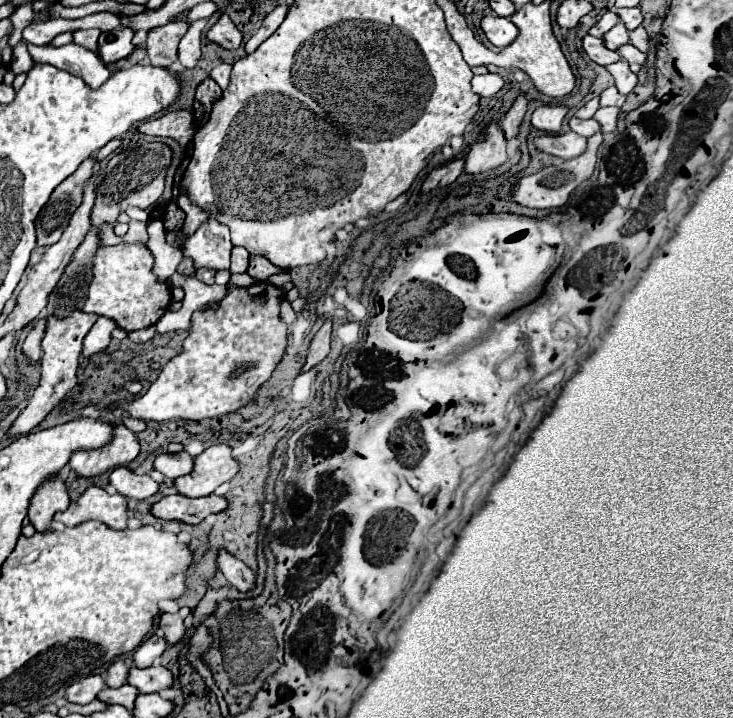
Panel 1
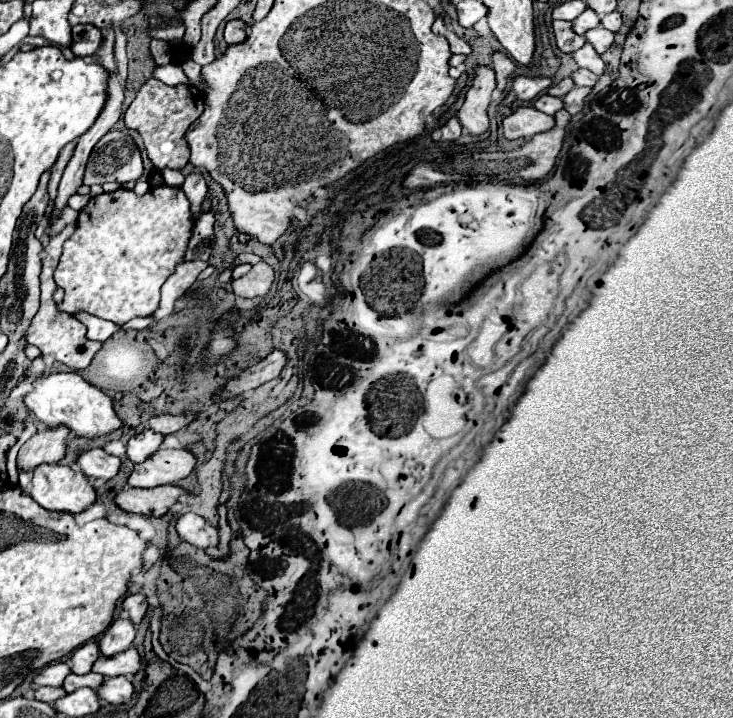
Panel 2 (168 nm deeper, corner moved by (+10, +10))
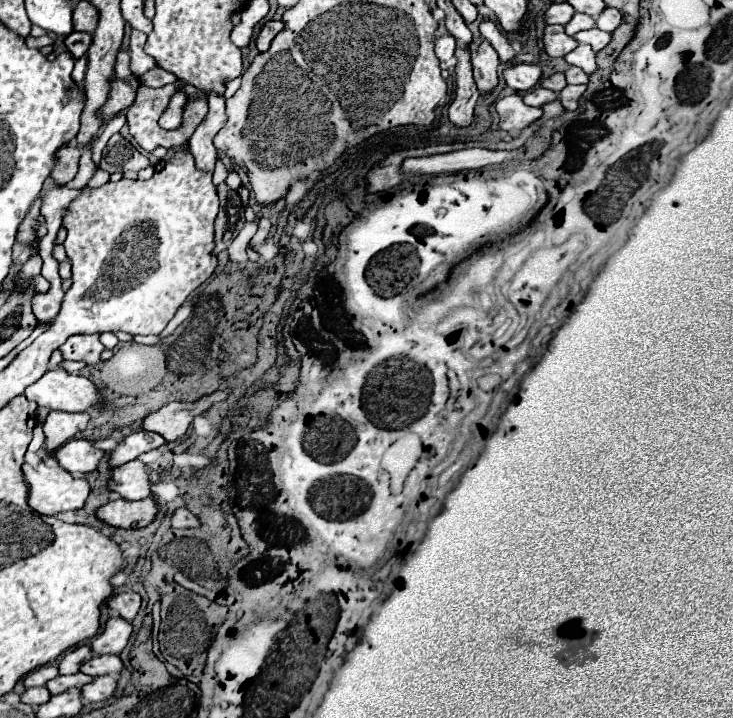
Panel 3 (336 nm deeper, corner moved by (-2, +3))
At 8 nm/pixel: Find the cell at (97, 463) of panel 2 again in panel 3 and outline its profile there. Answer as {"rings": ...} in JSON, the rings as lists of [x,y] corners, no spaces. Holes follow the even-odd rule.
{"rings":[[[72,439],[66,445],[62,445],[54,453],[54,457],[72,475],[88,475],[88,473],[96,471],[98,463],[106,457],[106,453],[100,451],[100,449],[96,449],[86,439]]]}

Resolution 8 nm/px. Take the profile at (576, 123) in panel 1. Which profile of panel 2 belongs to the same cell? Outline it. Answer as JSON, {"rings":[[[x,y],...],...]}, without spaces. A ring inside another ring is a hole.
{"rings":[[[540,94],[540,96],[532,102],[532,106],[534,106],[536,110],[540,110],[540,112],[550,114],[550,116],[554,116],[560,108],[564,108],[564,106],[562,106],[562,100],[560,100],[560,98],[554,98],[554,96],[550,96],[550,94]]]}

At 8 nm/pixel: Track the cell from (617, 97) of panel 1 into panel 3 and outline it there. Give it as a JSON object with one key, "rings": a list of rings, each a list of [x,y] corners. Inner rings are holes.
{"rings":[[[570,67],[566,71],[566,81],[572,83],[572,85],[588,85],[588,75],[582,71],[582,69],[576,69],[576,67]]]}

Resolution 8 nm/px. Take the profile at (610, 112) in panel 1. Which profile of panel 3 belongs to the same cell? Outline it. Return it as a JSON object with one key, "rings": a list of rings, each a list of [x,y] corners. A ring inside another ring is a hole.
{"rings":[[[566,85],[560,91],[560,103],[568,109],[568,111],[576,111],[578,109],[578,101],[584,95],[586,85]]]}

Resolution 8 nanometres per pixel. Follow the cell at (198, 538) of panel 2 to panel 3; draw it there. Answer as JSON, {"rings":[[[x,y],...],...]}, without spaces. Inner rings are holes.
{"rings":[[[180,507],[174,515],[172,515],[172,527],[176,527],[176,529],[196,529],[196,527],[200,527],[202,523],[200,523],[200,519],[196,517],[196,515],[192,515],[188,509],[184,509],[184,507]]]}

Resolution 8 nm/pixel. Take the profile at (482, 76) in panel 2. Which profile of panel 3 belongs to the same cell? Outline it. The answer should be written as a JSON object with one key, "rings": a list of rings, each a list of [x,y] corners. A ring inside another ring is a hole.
{"rings":[[[482,41],[478,55],[472,57],[474,81],[482,95],[490,95],[498,85],[498,67],[500,59],[488,41]]]}

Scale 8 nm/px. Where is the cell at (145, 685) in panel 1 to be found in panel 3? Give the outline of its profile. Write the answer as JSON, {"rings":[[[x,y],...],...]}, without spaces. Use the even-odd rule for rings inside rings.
{"rings":[[[100,655],[90,659],[86,665],[82,665],[82,673],[100,677],[100,675],[120,675],[124,671],[124,661],[118,655]]]}

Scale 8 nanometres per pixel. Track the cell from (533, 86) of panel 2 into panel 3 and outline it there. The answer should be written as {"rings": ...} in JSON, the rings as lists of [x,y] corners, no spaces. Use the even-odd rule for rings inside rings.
{"rings":[[[528,63],[512,65],[504,69],[504,81],[516,93],[528,93],[540,85],[542,69],[538,65],[528,65]]]}

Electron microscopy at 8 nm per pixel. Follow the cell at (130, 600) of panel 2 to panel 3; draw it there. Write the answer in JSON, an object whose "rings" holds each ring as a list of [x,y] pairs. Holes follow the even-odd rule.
{"rings":[[[126,591],[126,593],[112,595],[106,603],[110,605],[110,611],[114,615],[120,615],[122,619],[132,621],[138,615],[140,607],[142,607],[142,597],[138,593],[134,593],[134,591]]]}

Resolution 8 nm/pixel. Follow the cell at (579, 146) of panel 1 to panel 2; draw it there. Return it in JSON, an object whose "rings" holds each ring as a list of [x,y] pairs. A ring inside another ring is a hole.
{"rings":[[[518,106],[508,116],[502,116],[502,132],[508,140],[530,138],[552,126],[554,118],[532,106]]]}

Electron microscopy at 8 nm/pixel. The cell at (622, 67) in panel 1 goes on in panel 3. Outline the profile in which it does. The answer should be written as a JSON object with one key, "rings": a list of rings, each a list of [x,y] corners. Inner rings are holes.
{"rings":[[[578,45],[572,53],[568,53],[564,57],[570,65],[576,65],[580,69],[584,69],[588,75],[596,73],[598,71],[598,65],[596,65],[596,53],[592,51],[590,45]]]}

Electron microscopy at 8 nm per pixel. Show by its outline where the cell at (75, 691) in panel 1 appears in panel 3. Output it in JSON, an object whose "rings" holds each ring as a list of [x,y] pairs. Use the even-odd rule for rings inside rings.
{"rings":[[[50,663],[50,665],[44,665],[36,671],[32,671],[30,675],[26,675],[24,679],[24,685],[26,687],[46,687],[48,681],[52,681],[52,677],[58,677],[58,669],[56,669],[56,663]]]}

